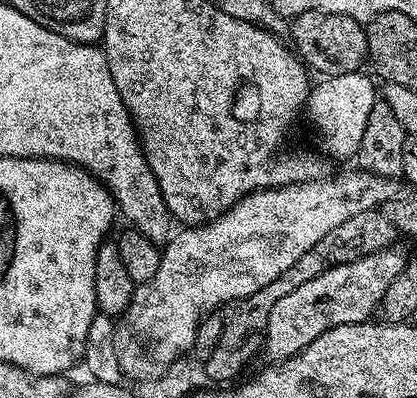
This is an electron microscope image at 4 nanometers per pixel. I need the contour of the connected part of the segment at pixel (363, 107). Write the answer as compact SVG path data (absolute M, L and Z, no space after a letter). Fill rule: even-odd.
M362 71L327 75L319 78L311 86L304 111L307 116L310 114L314 118L314 127L322 138L321 150L327 156L335 155L338 159L350 160L357 156L360 141L364 141L364 128L368 126L368 116L372 114L375 101L376 87L374 91L373 81Z

